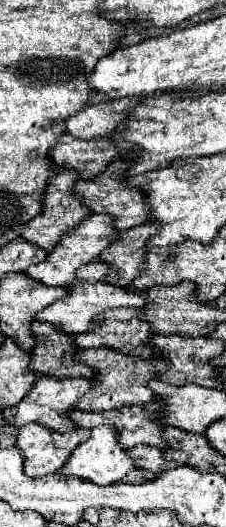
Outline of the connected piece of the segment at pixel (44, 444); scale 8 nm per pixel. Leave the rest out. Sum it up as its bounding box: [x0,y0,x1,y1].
[16,424,90,476]

